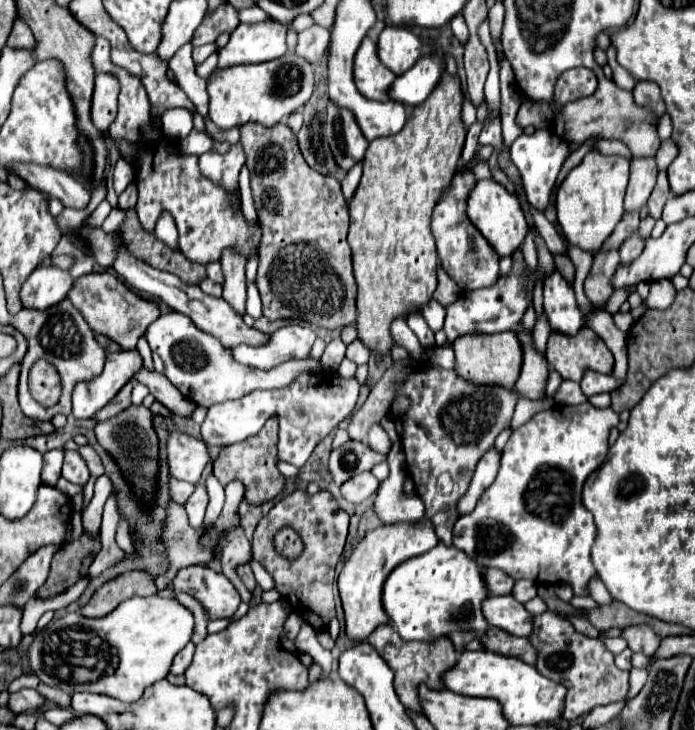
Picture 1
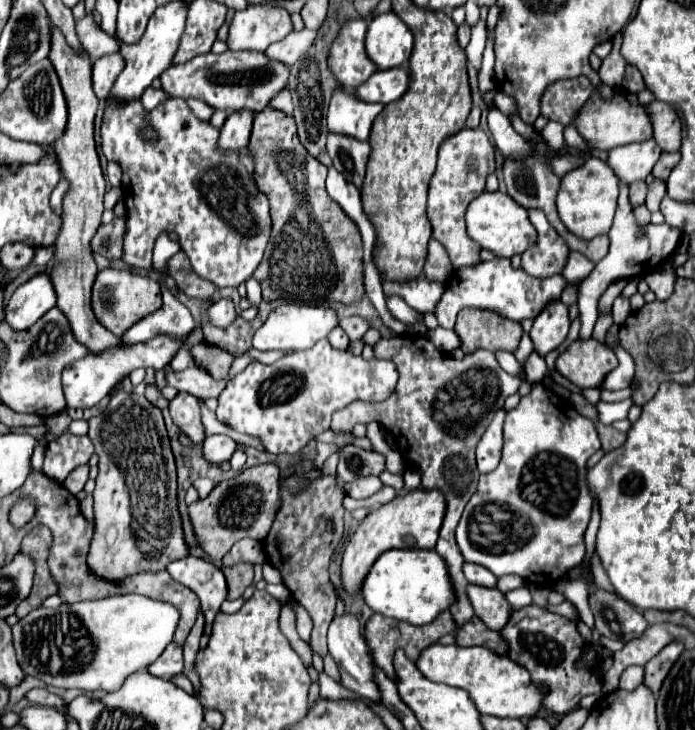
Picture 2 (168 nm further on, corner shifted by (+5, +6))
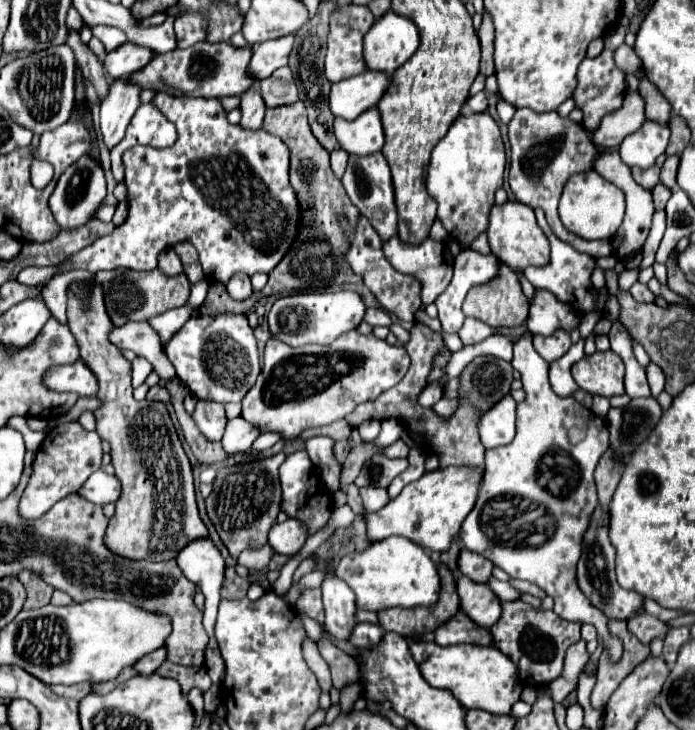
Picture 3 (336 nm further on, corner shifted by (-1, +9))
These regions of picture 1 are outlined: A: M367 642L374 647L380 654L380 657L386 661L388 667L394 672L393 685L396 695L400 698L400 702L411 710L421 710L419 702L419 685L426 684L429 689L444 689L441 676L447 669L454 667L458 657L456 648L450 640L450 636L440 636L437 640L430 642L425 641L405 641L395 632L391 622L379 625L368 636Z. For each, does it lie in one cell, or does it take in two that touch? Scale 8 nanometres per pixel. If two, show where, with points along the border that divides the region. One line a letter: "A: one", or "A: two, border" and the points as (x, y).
A: one

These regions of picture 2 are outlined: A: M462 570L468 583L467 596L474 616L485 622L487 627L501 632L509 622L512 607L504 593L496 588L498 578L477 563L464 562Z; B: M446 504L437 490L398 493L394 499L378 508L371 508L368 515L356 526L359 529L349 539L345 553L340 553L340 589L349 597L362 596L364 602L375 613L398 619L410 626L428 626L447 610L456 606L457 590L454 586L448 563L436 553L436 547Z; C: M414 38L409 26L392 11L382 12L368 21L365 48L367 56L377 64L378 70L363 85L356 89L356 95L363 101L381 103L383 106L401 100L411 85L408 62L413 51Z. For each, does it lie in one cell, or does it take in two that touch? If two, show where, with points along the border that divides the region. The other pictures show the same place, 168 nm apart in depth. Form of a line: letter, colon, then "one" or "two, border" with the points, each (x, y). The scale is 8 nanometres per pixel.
A: two, border (468, 584), (482, 586), (495, 588)
B: two, border (433, 550), (414, 547), (390, 548), (386, 550), (368, 570), (362, 583), (362, 595)
C: two, border (406, 65), (397, 65), (378, 70)

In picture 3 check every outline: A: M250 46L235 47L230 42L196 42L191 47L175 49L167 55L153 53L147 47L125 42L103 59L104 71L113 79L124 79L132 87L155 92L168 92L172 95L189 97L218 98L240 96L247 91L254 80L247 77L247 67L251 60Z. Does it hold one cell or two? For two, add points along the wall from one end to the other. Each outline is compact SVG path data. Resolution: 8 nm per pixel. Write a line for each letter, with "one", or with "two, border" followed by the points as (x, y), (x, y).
A: two, border (155, 53), (147, 63), (124, 78)

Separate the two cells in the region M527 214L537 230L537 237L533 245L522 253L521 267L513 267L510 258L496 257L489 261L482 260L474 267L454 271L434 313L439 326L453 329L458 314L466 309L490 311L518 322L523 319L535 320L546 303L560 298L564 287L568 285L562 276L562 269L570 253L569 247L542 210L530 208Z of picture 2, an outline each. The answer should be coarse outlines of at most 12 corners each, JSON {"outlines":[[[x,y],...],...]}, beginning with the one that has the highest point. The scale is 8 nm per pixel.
{"outlines":[[[542,210],[527,214],[537,237],[521,266],[538,278],[562,274],[570,253]],[[510,258],[454,271],[434,313],[461,310],[521,322],[559,299],[562,274],[533,277]]]}

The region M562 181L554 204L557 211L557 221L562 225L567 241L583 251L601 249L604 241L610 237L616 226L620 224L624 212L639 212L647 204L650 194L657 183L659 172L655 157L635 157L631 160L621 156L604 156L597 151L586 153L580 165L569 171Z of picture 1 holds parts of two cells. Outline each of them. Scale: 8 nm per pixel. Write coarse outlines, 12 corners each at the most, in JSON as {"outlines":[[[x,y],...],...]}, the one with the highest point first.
{"outlines":[[[586,153],[554,204],[567,241],[601,249],[620,224],[630,160]],[[631,157],[625,212],[639,212],[657,183],[655,157]]]}

